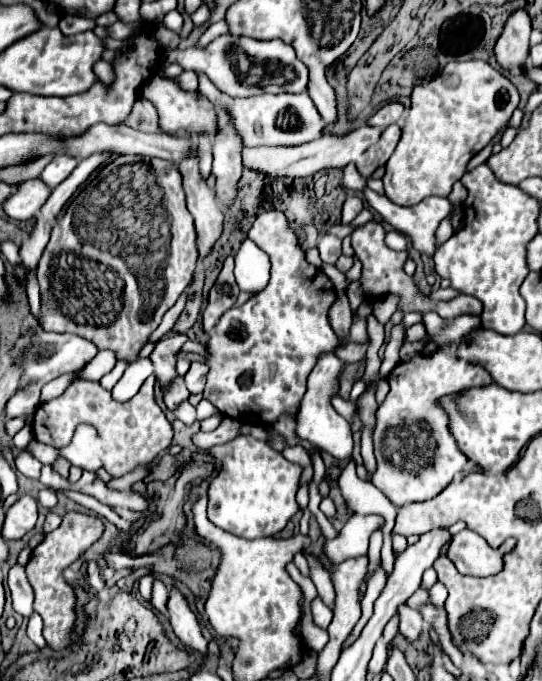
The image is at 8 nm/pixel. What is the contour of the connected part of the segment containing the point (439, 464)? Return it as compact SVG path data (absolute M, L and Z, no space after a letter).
M438 350L432 356L420 354L410 362L400 362L390 372L388 382L390 394L378 408L378 424L374 428L378 468L370 482L400 508L438 496L466 464L458 462L458 452L452 452L454 440L448 432L448 420L436 400L446 394L458 394L470 386L492 384L492 378L482 366L462 362L446 350Z

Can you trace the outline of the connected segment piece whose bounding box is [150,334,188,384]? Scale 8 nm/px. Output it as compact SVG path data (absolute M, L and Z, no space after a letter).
M170 334L170 338L162 338L158 342L158 346L154 348L154 352L150 354L150 358L154 360L156 366L156 378L162 384L168 384L170 380L174 380L178 374L174 370L176 364L176 354L180 352L182 344L188 340L186 334Z

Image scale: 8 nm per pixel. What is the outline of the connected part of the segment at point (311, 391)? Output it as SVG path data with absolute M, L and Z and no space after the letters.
M334 354L320 356L320 360L318 360L318 364L312 370L310 380L308 380L308 392L302 400L296 432L300 438L310 440L320 450L326 450L328 454L332 454L336 460L350 460L350 452L352 452L350 424L332 408L332 402L330 402L332 396L338 392L340 372L342 372L342 360L340 358L336 358Z

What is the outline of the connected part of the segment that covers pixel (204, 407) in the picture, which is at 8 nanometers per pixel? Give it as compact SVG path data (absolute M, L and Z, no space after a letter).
M204 398L196 406L196 416L198 421L202 421L214 414L220 414L220 416L222 416L222 413L211 402Z

